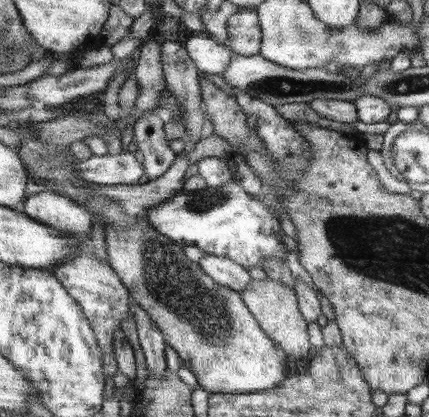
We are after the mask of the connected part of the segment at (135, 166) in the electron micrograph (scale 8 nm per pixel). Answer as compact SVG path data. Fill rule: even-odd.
M122 152L115 156L92 156L86 160L74 162L74 173L82 179L95 184L124 185L140 184L145 170L131 152Z

